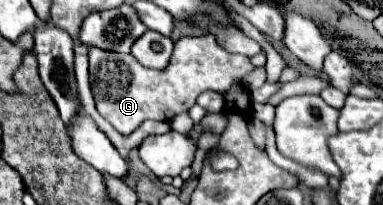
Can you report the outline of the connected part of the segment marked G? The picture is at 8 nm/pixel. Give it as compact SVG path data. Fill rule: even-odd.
M215 34L199 38L179 38L175 42L167 68L155 70L141 66L131 54L103 52L89 48L89 82L95 98L97 112L111 122L121 134L131 134L145 120L171 120L195 104L197 96L205 90L227 92L233 82L243 80L253 70L253 64L243 54L231 54L219 46Z

